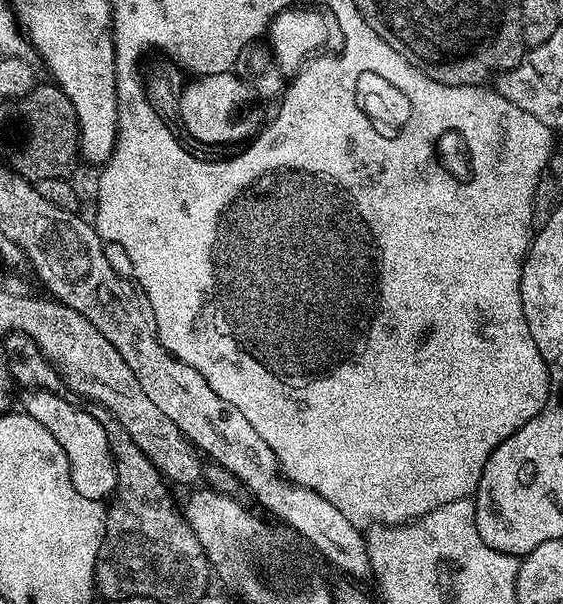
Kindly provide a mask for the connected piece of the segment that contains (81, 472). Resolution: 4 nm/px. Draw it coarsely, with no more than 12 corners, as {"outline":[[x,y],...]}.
{"outline":[[23,390],[23,412],[68,455],[76,491],[117,487],[103,425],[53,390]]}

